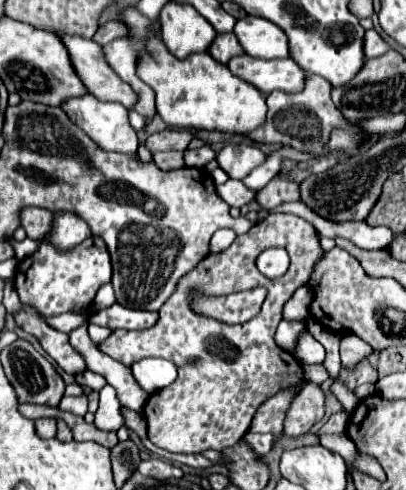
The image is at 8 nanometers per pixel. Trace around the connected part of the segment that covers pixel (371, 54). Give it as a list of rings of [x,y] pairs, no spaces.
[[[376,29],[366,31],[366,39],[364,39],[366,59],[374,59],[374,57],[378,57],[378,55],[384,55],[388,49],[390,49],[390,45],[378,35]]]

